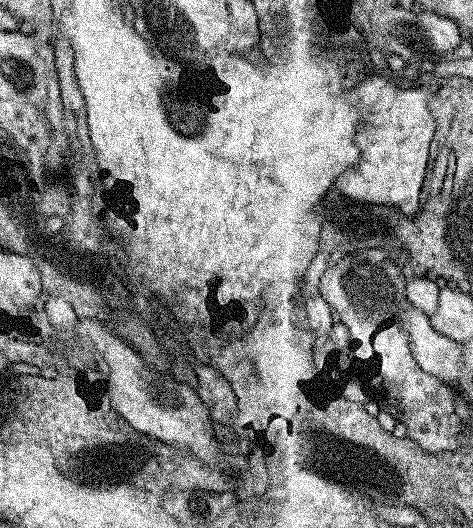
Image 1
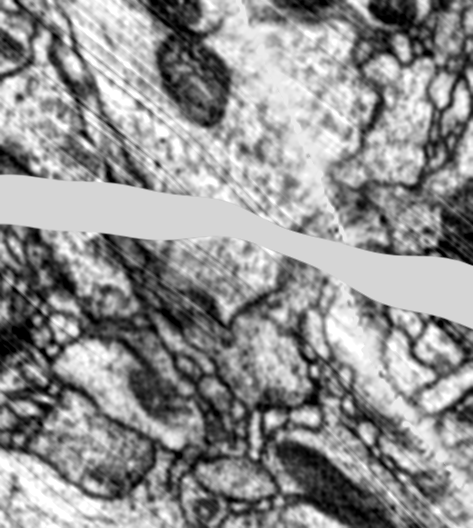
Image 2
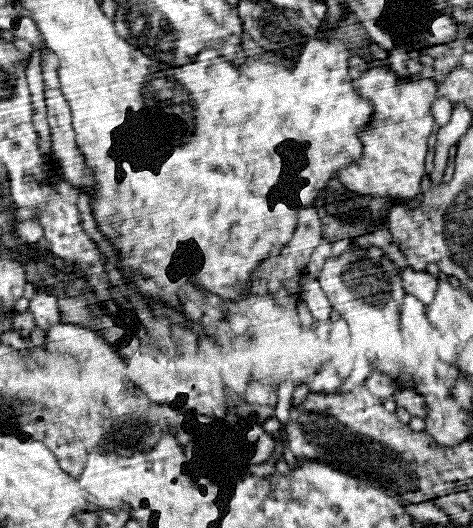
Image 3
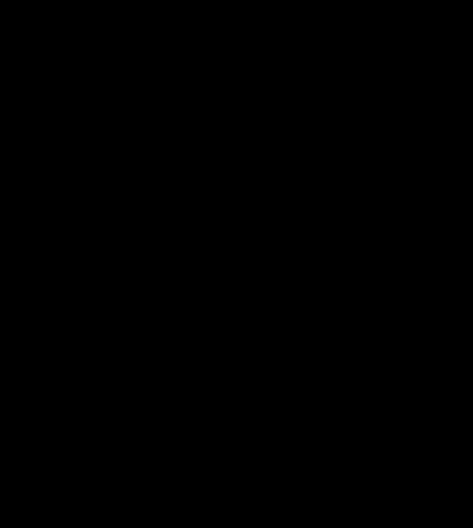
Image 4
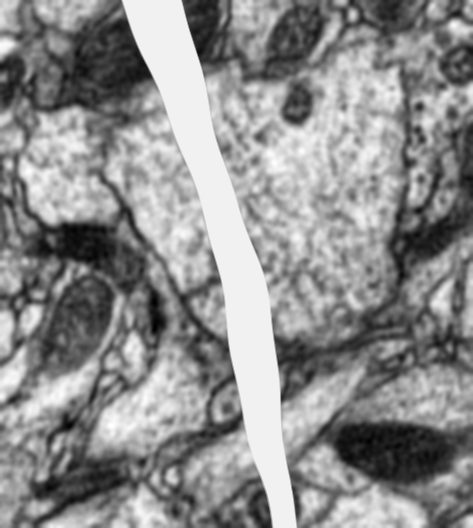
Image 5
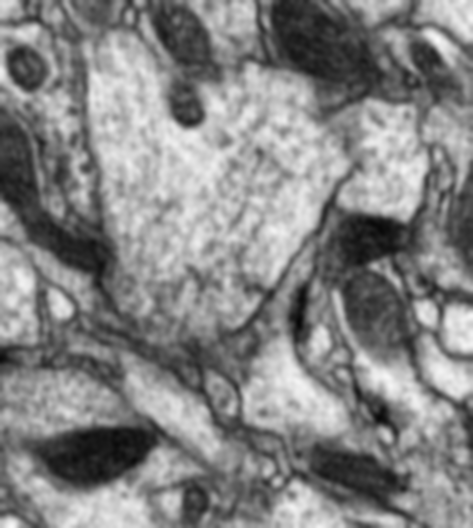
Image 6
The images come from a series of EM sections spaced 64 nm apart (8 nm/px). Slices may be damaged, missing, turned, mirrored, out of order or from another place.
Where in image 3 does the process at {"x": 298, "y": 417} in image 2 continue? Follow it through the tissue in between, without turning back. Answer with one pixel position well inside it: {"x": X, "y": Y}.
{"x": 328, "y": 380}

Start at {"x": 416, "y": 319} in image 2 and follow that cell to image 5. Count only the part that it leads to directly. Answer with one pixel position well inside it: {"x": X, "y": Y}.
{"x": 29, "y": 319}

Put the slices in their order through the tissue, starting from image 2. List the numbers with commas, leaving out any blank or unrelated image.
2, 3, 1, 6, 5

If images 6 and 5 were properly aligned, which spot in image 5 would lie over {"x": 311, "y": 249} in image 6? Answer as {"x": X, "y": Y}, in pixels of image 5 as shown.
{"x": 145, "y": 253}

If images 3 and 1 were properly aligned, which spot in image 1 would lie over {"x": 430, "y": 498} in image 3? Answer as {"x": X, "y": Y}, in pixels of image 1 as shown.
{"x": 413, "y": 504}

